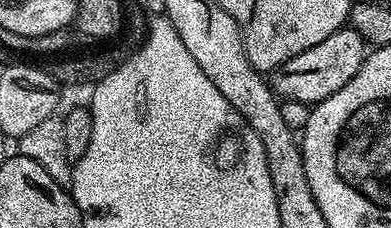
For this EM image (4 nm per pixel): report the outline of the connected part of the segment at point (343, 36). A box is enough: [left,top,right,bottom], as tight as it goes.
[273,25,368,105]

